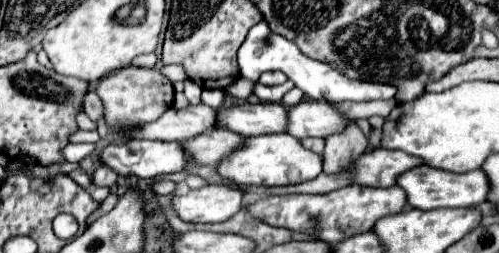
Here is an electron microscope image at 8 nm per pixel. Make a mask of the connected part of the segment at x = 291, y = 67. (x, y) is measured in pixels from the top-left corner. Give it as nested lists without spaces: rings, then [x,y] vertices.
[[[259,21],[257,25],[251,27],[245,43],[239,49],[239,67],[241,67],[241,77],[247,77],[251,81],[257,81],[261,73],[279,69],[283,71],[299,89],[303,89],[305,95],[309,95],[313,101],[379,101],[379,99],[393,99],[395,97],[395,87],[393,85],[383,85],[383,83],[371,83],[371,81],[357,81],[349,79],[347,75],[341,75],[337,69],[329,67],[327,63],[313,61],[307,55],[299,51],[299,47],[293,41],[287,41],[281,35],[275,35],[265,21]]]

